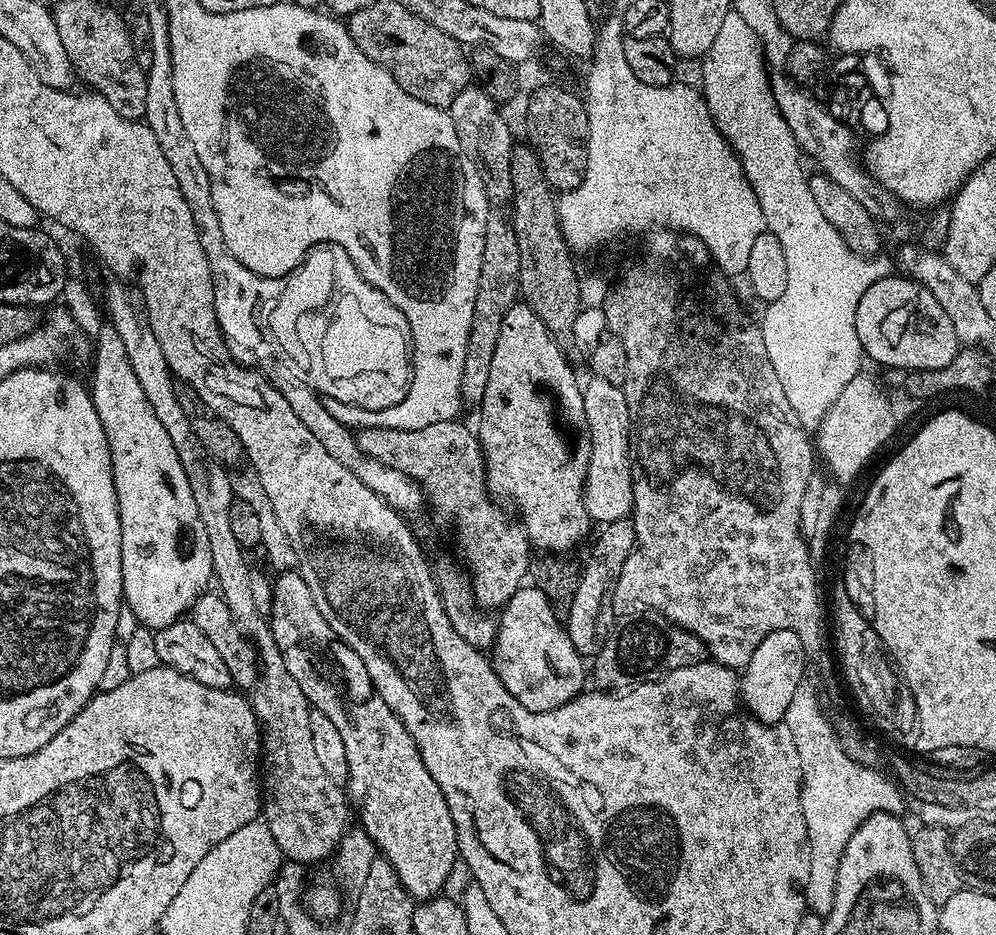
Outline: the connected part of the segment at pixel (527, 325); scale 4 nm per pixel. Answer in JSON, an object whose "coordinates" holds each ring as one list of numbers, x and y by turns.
{"coordinates":[[517,302,510,306,510,310,506,310,506,314,502,318,502,330,498,334,498,346,494,346,494,359,490,362,490,378,486,378,486,394,482,394,482,402,478,405,478,412,480,412,480,428,478,427,478,435,480,438,480,448,484,451,484,476,488,480,488,490,493,497,501,498,505,496,506,499,512,500,512,504,516,507,515,515,518,517,519,523,524,526,524,533,528,535,528,543,533,549,539,550,544,554,568,554,571,553,571,548,576,548,584,539,589,539,590,533,594,528,594,521,586,514,586,506,584,505,584,483,586,482,586,470,588,469,588,437,584,427,584,393,582,391,581,381,576,381,576,376,572,373,572,368,568,365,568,360,564,357,564,352,559,348,557,337,549,332,548,327,542,322,542,318,538,318,538,314,534,314,534,310,530,310,530,306,523,302]]}

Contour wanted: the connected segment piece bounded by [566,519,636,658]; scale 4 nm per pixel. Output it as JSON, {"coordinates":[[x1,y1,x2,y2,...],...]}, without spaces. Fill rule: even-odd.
{"coordinates":[[631,519,619,520,603,525,595,533,591,541,592,549,588,557,582,560,578,590,574,590,574,602,570,602,570,610,566,617,566,627,570,642,574,642,574,650,585,658,594,658,598,650,606,642,608,632,614,623,612,595,618,582,618,574,622,574,622,566,626,566,626,558,630,558,630,550,636,545,636,535]]}

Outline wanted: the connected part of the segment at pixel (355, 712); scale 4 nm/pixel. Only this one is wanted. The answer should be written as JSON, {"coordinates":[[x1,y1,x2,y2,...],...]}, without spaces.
{"coordinates":[[284,570,277,576,280,577,277,578,276,585,272,588,272,616,270,612,274,642,278,642,278,650,282,650,282,662,286,662,286,670,290,670,294,682,298,682,298,686,302,686,302,694,306,694,308,703,315,711,326,714,326,718,330,718,330,722,334,722,334,726,342,734,342,742,346,746,346,766,348,767,346,795,355,815,356,812,360,815,358,824,365,828,366,833,376,844,379,855,388,860,390,866,394,866,394,870,400,876,402,886,408,891,413,901,431,900,445,891,444,883,447,882,452,867,458,864,458,838,456,837,454,818,450,818,450,806,446,806,446,798,442,798,442,790,438,786,438,782,434,782,434,778,430,778,430,770,426,770,426,762,422,762,422,754,418,750,414,738,410,738,406,726,402,726,402,722,390,710,390,706,386,706,386,702,376,692,370,674,366,674,366,666,362,666,362,658,358,658,358,654,354,654,354,650,350,650,350,646,346,646,346,642,339,640,334,634,334,630,330,630,330,622,326,622,326,618,322,618,322,610,318,610,318,602,314,602,314,594,310,591,310,586,306,586,299,571]]}

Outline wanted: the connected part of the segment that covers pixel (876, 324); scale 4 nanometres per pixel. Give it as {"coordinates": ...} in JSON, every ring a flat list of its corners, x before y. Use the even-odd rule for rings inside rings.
{"coordinates":[[904,274,884,276,858,302,856,329,864,355,887,368,934,370,946,366,958,351,954,325,934,294,916,280]]}

